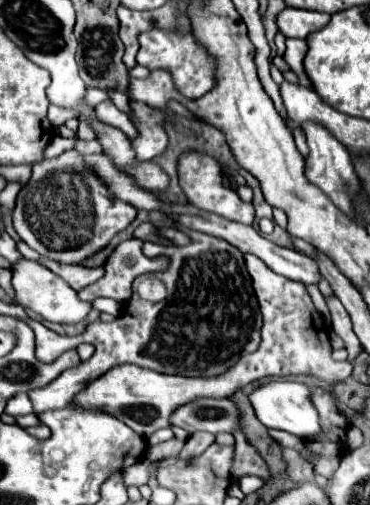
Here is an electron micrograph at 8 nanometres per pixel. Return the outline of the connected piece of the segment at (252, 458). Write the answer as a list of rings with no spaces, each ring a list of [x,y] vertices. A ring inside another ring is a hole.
[[[237,431],[235,435],[237,445],[235,445],[235,455],[231,463],[231,475],[233,477],[243,477],[243,475],[257,475],[261,479],[269,479],[269,471],[265,467],[265,461],[257,455],[257,451],[245,441],[245,435]]]

